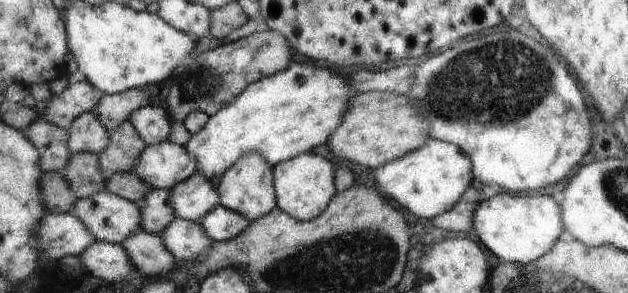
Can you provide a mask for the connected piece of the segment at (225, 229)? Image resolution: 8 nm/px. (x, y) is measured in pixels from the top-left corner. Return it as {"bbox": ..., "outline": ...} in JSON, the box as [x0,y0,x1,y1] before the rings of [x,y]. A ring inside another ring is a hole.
{"bbox":[199,207,252,242],"outline":[[[217,207],[216,210],[210,211],[208,215],[199,225],[204,229],[204,233],[208,235],[214,242],[230,241],[234,237],[238,237],[252,221],[248,221],[246,217],[242,217],[236,211],[230,211],[226,207]]]}

